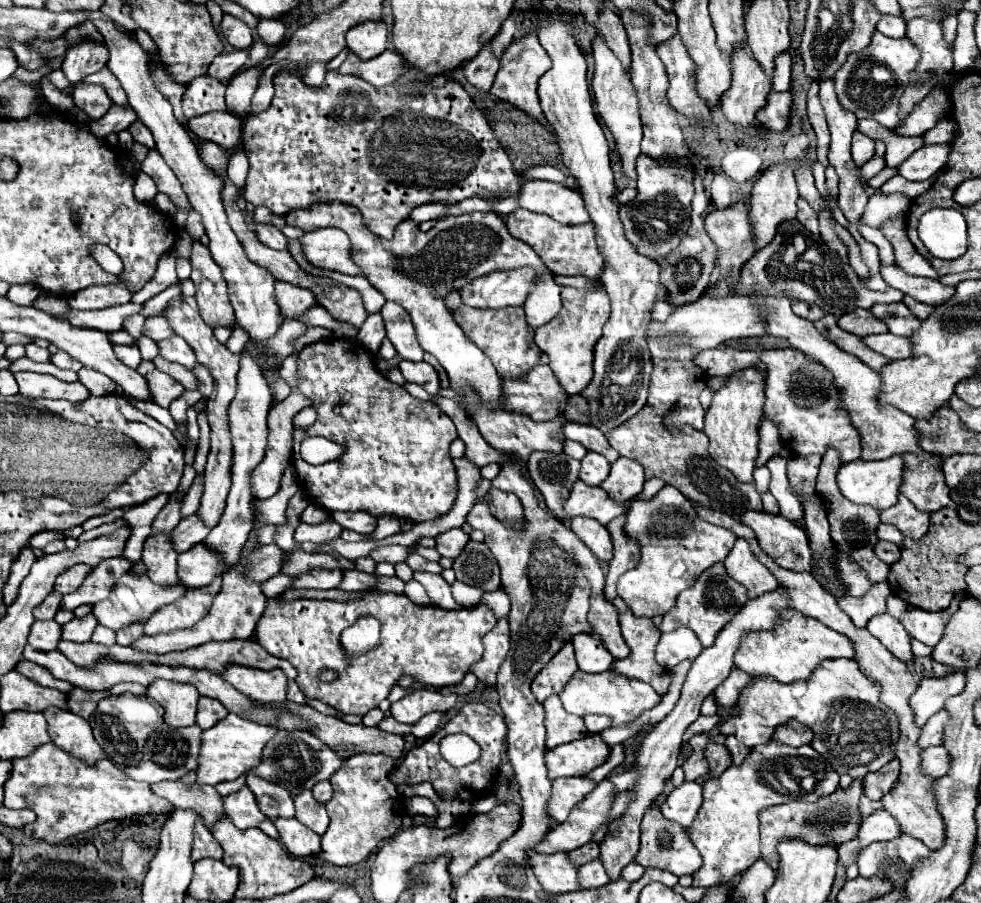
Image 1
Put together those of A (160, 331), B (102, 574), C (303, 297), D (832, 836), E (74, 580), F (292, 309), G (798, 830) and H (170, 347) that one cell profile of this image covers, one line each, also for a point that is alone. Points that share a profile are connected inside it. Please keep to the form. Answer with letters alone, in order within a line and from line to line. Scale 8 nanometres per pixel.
A
B
C F
D G
E
H

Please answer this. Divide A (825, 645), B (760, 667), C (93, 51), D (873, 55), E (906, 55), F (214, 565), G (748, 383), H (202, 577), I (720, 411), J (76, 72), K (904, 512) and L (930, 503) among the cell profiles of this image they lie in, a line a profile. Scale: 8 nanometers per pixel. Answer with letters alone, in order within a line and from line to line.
A B
C J
D E
F H
G I
K
L

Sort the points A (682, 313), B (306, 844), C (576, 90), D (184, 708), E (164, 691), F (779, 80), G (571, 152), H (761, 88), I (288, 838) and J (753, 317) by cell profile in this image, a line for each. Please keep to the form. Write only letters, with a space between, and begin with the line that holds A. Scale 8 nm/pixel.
A J
B I
C G
D E
F
H

